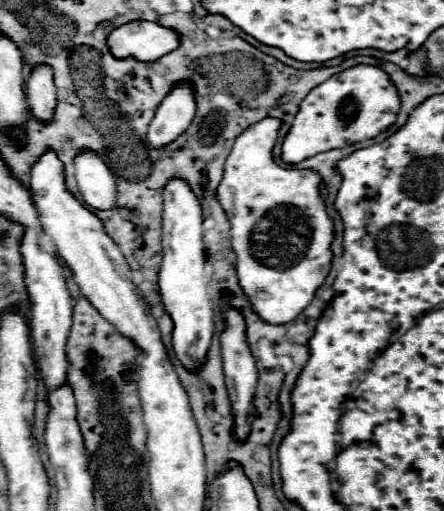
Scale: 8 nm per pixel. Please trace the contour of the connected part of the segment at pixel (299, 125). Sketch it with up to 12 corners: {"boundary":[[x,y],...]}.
{"boundary":[[356,65],[300,103],[280,159],[296,165],[396,123],[398,91]]}

